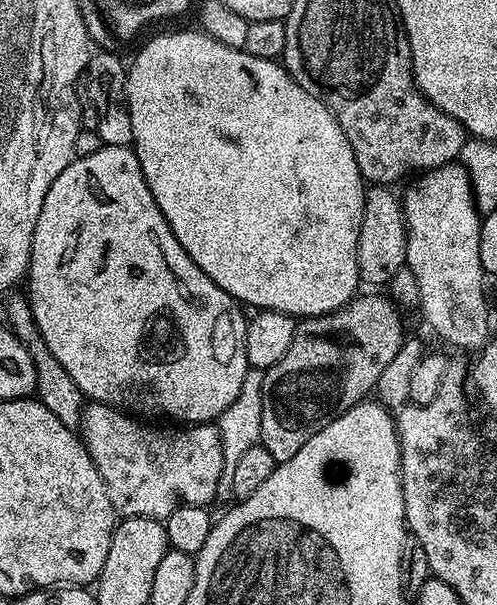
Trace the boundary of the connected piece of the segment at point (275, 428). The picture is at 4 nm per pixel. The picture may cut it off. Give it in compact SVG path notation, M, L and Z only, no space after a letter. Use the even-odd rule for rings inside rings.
M366 292L361 296L355 296L339 310L333 310L331 314L321 314L315 318L303 318L294 327L294 335L292 336L292 344L288 348L288 352L284 352L284 356L276 364L272 364L265 370L263 376L263 416L260 420L261 446L268 448L268 452L272 452L272 460L275 464L279 462L287 462L292 460L292 456L296 456L296 452L300 452L300 448L304 448L304 444L308 444L308 440L312 440L312 436L316 436L316 432L320 432L320 428L324 428L332 420L336 420L344 412L348 412L348 408L355 406L357 402L369 399L372 391L375 389L377 381L383 375L384 368L395 359L404 341L402 334L402 318L398 315L398 310L386 298L381 298L381 293Z

